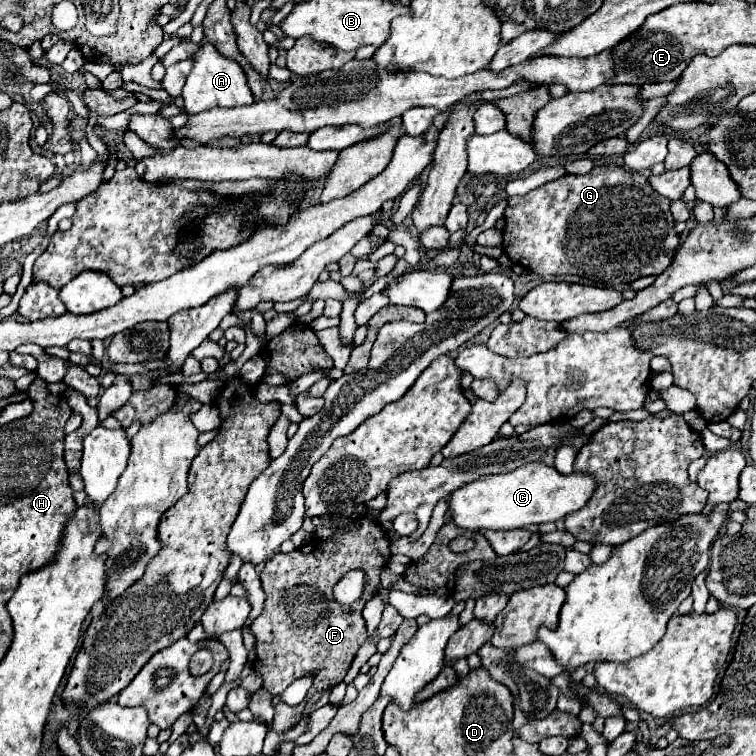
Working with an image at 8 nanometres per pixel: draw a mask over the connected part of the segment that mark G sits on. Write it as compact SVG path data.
M601 165L601 167L595 167L587 175L565 175L561 179L549 181L549 183L533 189L531 193L527 193L523 197L509 197L509 205L505 209L503 249L517 265L523 265L537 275L579 275L579 277L591 279L595 283L601 281L603 285L623 285L623 283L631 283L631 281L645 277L645 275L661 275L669 267L671 257L673 257L675 249L679 247L679 235L675 233L673 223L675 221L673 221L673 215L669 213L669 201L665 197L659 197L659 193L655 193L655 189L651 189L645 175L627 171L621 165Z

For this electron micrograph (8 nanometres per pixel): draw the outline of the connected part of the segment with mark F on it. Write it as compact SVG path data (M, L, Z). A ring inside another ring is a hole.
M329 515L327 517L327 527L333 529L333 535L327 541L315 541L315 543L307 543L303 547L293 549L291 553L275 553L261 571L261 585L265 591L265 607L261 611L261 615L257 619L253 619L253 623L249 625L249 631L255 635L257 639L257 659L255 659L255 671L263 677L263 687L271 693L271 695L281 695L293 681L313 673L313 685L309 689L309 697L317 691L323 689L331 689L337 683L341 683L351 667L353 657L357 655L359 647L365 643L367 639L367 629L365 629L365 619L363 619L363 607L365 603L375 595L375 591L379 589L379 581L381 581L381 573L385 569L385 565L390 560L389 533L375 523L373 519L369 519L367 515L357 519L349 519L349 523L345 527L339 527L337 521L341 517L337 515ZM349 569L363 569L369 575L369 583L365 589L365 595L353 603L351 607L347 605L335 605L333 601L333 585L337 583L337 579L347 573Z

